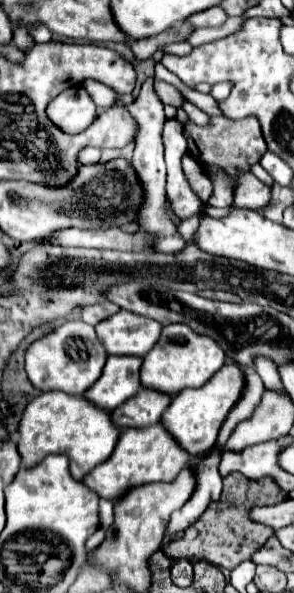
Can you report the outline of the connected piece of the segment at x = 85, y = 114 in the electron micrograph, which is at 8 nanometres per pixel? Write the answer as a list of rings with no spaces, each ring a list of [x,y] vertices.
[[[69,88],[61,92],[47,106],[49,120],[65,130],[65,134],[79,134],[95,120],[95,104],[91,96],[81,88]]]

